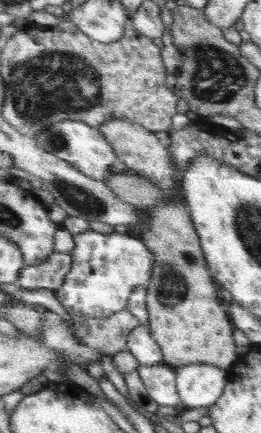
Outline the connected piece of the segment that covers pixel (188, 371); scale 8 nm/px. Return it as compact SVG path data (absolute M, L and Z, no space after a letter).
M186 364L175 369L176 387L182 408L210 407L223 394L226 369L214 364Z

